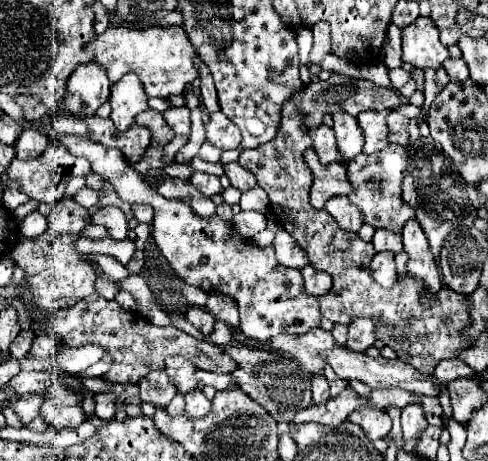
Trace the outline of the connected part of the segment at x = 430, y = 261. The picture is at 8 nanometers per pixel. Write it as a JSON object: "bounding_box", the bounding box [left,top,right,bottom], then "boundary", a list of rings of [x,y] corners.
{"bounding_box":[401,220,443,300],"boundary":[[[407,220],[407,224],[403,224],[401,234],[403,234],[405,252],[409,254],[407,270],[425,282],[423,300],[429,300],[427,296],[437,294],[443,288],[443,284],[441,284],[441,276],[439,276],[435,258],[427,244],[427,236],[425,236],[423,228],[419,228],[417,220]]]}

